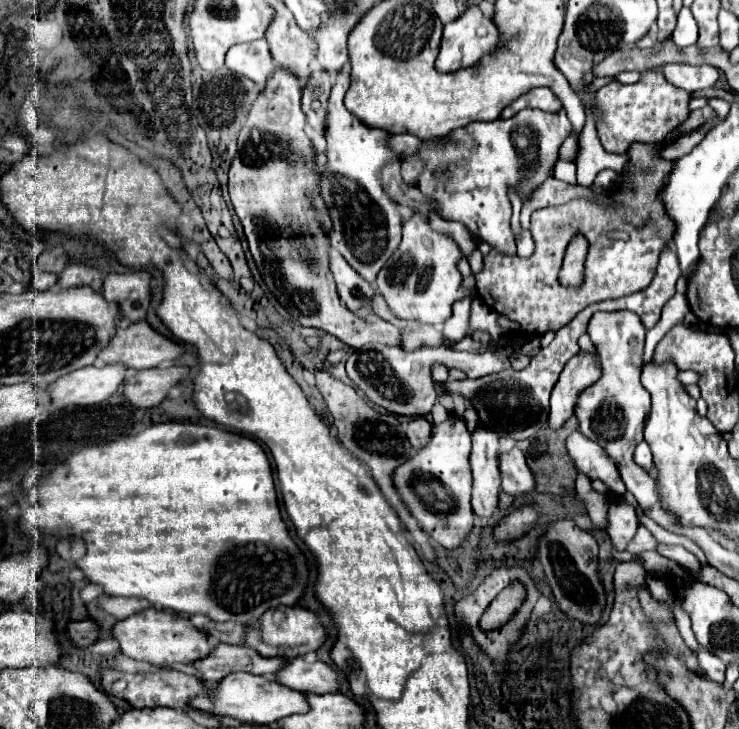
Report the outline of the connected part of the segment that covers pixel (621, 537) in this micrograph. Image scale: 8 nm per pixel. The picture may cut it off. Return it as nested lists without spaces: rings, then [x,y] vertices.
[[[624,500],[610,504],[606,532],[618,550],[626,550],[626,544],[632,540],[636,530],[638,530],[636,510]]]

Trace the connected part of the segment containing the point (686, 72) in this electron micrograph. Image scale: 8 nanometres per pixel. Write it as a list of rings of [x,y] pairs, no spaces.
[[[664,64],[664,66],[660,66],[660,72],[670,84],[674,84],[676,88],[688,90],[688,92],[698,92],[698,90],[710,88],[720,78],[718,68],[708,66],[708,64],[702,64],[702,66]]]

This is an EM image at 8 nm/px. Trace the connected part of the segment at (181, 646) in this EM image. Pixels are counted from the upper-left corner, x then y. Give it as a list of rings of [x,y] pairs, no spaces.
[[[146,608],[142,612],[136,612],[120,622],[114,624],[112,628],[112,638],[118,640],[120,652],[128,658],[134,660],[144,660],[154,666],[170,666],[170,664],[192,664],[194,660],[204,658],[204,654],[210,652],[208,636],[194,628],[188,618],[156,610],[156,608]]]

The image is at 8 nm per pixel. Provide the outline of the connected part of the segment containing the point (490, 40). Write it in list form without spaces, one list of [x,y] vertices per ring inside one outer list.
[[[470,6],[456,20],[444,26],[444,36],[441,40],[440,54],[436,58],[436,68],[440,72],[456,72],[460,68],[472,68],[486,54],[494,54],[496,48],[500,50],[502,44],[504,44],[504,36],[500,36],[500,30],[496,28],[494,20],[482,16],[482,10],[478,6]]]

